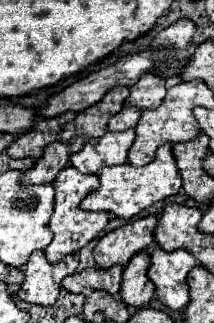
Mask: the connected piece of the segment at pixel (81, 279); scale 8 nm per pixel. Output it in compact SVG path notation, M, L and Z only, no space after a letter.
M114 265L110 269L98 269L98 267L84 269L74 275L64 277L62 287L68 289L70 293L80 293L82 289L104 289L104 291L116 295L120 291L122 271L124 271L124 267L120 267L120 265Z

